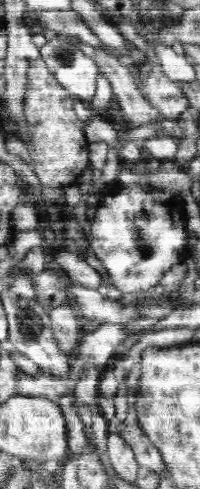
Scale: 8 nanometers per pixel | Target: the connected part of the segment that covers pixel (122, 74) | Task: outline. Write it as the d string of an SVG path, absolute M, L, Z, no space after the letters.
M73 37L70 41L85 56L95 61L98 70L110 81L119 107L133 125L139 126L161 119L160 111L151 107L149 100L140 92L138 84L135 83L133 73L124 63L104 50L83 43L79 38Z

